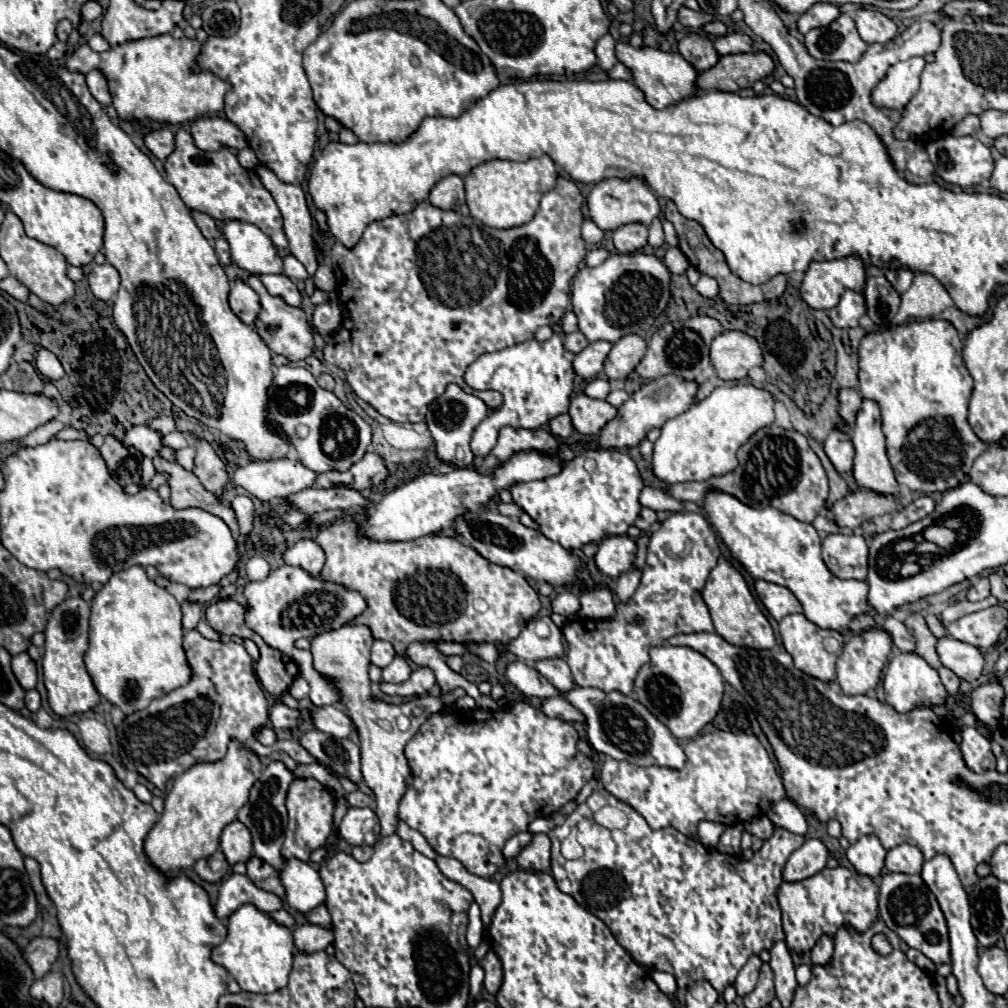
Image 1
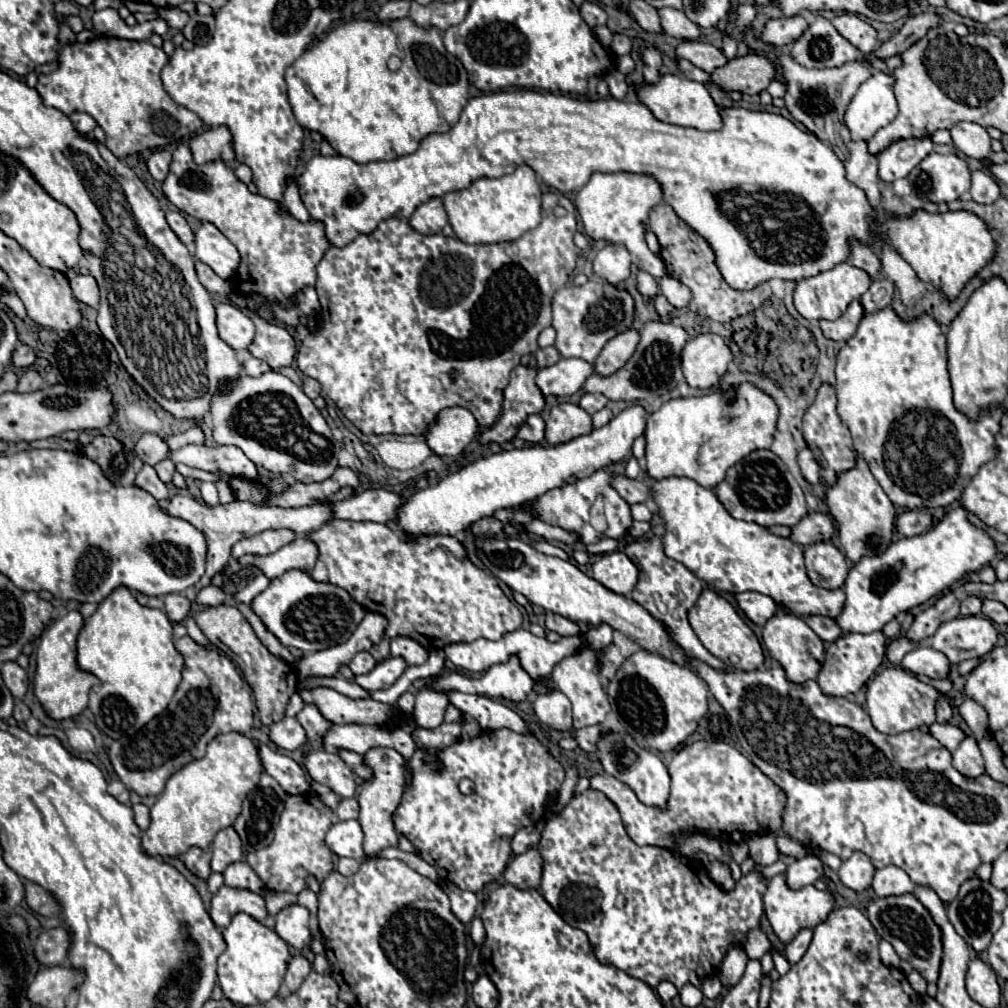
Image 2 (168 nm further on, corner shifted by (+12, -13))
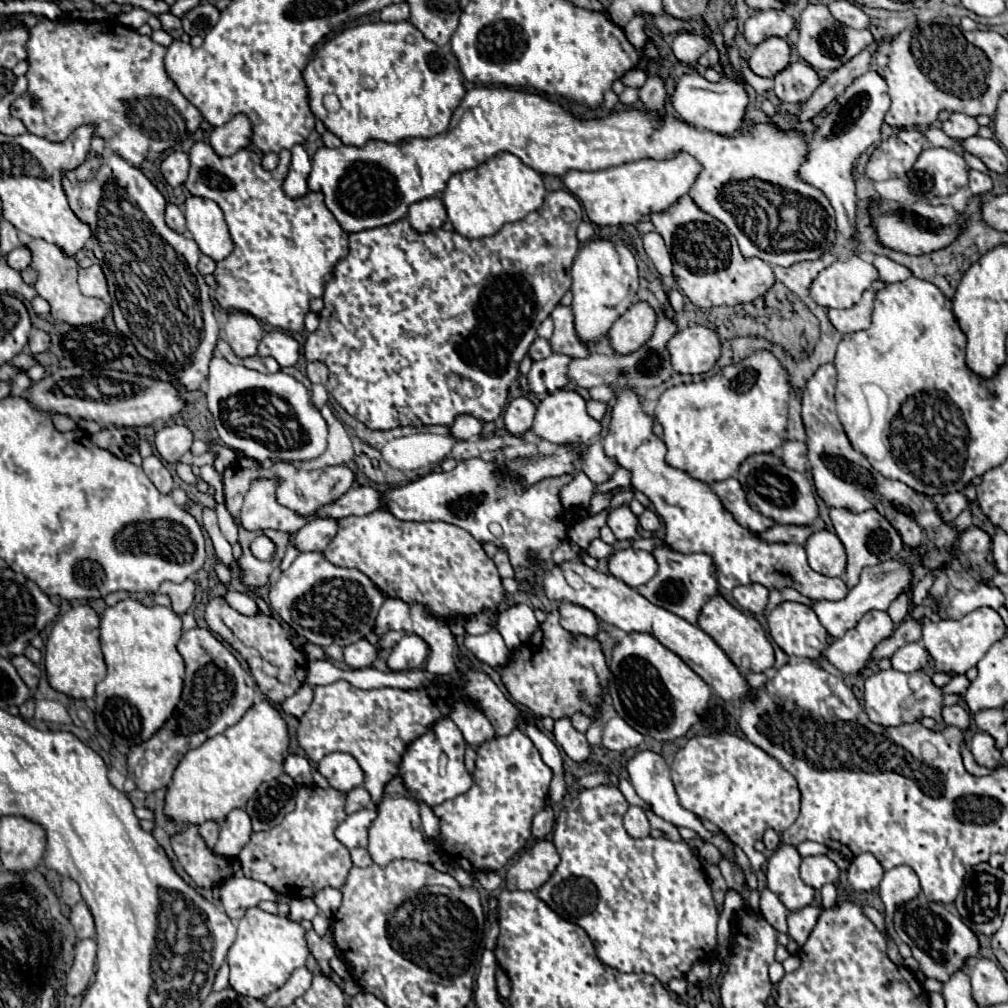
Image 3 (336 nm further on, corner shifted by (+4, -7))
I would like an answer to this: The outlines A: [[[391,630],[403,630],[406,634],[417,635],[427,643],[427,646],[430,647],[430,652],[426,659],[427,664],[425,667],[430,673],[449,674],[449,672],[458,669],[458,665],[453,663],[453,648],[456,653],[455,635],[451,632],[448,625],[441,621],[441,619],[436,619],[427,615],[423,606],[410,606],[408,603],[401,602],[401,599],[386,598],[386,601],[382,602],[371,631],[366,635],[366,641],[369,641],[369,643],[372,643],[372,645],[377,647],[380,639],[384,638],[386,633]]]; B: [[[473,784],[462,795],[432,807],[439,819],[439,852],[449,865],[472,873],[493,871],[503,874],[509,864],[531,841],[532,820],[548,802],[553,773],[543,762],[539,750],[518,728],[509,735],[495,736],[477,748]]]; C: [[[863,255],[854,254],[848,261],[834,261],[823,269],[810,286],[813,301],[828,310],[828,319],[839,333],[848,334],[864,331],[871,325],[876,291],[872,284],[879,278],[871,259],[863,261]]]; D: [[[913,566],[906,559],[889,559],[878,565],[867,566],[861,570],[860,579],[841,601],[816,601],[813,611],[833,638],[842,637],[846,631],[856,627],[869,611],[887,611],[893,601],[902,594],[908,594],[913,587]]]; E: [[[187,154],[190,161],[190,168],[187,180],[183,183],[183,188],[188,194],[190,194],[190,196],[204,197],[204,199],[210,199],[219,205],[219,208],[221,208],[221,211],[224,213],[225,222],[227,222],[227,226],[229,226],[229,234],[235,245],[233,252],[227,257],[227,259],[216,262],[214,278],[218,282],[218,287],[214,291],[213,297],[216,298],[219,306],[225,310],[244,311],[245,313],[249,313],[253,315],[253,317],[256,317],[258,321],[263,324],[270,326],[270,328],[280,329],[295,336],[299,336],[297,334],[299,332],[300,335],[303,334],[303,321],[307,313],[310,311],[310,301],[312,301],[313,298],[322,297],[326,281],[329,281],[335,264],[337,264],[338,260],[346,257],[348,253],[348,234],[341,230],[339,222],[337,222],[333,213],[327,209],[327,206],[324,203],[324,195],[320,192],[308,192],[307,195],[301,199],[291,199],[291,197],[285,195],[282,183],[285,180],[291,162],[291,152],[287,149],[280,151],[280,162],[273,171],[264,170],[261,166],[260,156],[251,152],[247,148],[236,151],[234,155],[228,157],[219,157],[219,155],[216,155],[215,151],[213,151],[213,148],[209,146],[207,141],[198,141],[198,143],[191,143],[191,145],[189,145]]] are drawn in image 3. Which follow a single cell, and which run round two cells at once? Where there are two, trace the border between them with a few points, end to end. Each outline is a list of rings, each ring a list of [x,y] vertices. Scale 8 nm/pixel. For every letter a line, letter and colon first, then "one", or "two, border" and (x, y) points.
A: one
B: one
C: two, border (871, 288), (851, 306), (828, 310)
D: one
E: one

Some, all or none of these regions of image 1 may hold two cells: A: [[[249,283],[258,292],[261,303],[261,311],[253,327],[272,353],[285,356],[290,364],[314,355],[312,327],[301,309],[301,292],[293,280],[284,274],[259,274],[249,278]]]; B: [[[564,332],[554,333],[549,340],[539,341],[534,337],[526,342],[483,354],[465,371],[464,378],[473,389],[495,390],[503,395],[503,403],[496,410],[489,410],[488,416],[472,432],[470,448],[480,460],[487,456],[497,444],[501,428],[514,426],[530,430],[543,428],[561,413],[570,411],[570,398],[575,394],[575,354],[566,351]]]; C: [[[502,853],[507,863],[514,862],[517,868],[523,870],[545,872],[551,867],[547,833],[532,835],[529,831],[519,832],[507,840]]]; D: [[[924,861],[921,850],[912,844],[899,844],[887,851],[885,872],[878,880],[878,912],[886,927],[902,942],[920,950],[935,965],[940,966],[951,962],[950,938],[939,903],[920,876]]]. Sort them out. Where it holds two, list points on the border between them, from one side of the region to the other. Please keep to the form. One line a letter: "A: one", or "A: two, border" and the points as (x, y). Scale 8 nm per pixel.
A: two, border (254, 277), (272, 295), (277, 295), (287, 303), (300, 308)
B: one
C: two, border (532, 835), (528, 843), (515, 856), (514, 862)
D: two, border (885, 872), (916, 873), (919, 875)

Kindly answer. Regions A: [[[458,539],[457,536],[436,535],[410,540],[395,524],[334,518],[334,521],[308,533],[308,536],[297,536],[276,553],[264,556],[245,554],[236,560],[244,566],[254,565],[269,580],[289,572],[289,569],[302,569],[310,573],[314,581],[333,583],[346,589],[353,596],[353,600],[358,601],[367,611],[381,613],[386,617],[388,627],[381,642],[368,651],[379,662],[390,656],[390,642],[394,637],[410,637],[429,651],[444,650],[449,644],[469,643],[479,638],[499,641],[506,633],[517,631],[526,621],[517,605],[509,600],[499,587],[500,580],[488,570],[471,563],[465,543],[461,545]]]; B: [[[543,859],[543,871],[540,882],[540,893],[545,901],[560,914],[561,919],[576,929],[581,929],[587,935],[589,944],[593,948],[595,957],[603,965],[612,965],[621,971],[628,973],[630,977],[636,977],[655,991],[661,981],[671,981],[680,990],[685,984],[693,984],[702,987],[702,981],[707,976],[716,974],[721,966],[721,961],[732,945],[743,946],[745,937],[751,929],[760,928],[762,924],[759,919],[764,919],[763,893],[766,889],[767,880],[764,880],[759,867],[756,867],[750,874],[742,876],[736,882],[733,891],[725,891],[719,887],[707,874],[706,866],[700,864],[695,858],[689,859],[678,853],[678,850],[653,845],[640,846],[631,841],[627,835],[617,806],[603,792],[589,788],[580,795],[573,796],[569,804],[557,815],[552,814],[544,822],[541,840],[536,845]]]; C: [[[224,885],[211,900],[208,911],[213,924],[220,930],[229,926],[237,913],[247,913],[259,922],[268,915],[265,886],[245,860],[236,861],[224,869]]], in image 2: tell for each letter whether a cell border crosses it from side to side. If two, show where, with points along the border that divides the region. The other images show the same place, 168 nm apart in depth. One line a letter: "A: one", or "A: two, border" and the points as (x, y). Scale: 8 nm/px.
A: two, border (308, 535), (316, 545), (318, 552), (310, 572)
B: one
C: two, border (224, 884), (248, 888), (263, 895)

